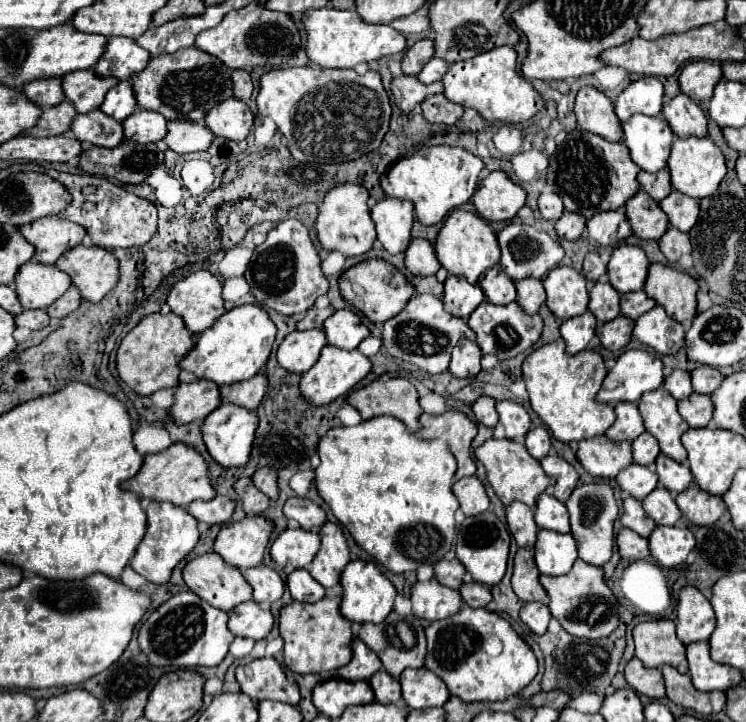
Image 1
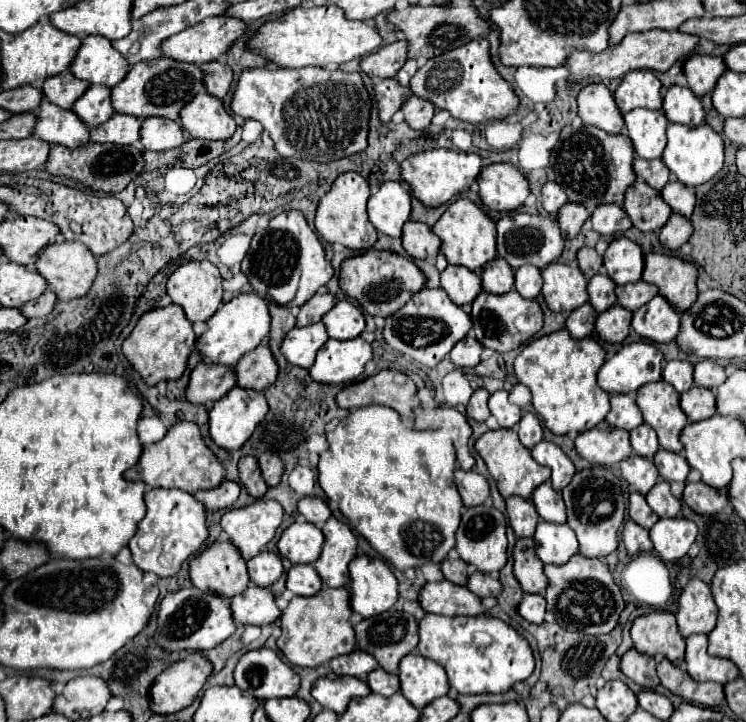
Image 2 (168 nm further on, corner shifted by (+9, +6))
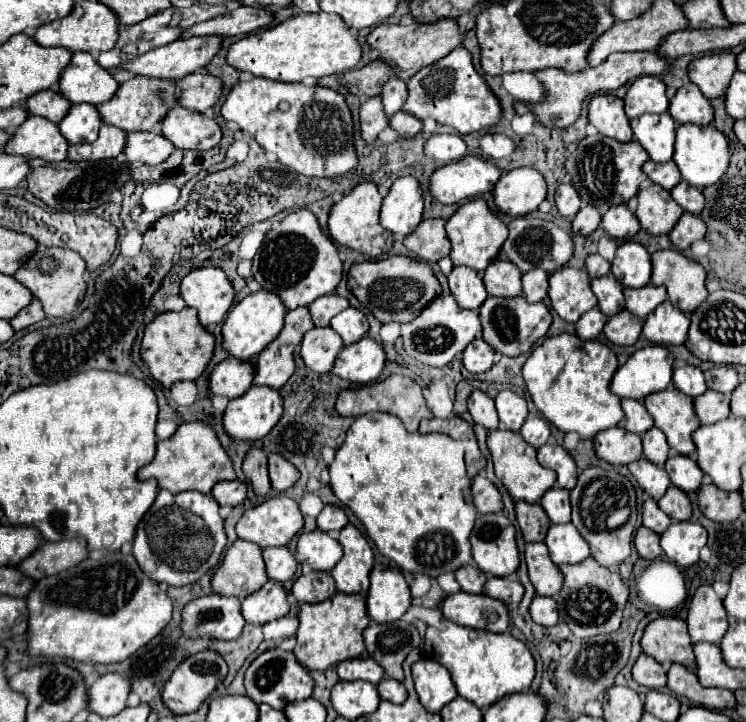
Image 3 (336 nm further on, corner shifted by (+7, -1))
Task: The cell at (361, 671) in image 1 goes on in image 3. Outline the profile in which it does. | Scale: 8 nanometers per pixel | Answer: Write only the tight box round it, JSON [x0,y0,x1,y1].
[336,658,384,684]

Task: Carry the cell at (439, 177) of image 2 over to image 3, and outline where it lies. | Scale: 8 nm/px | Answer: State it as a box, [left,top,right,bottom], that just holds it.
[430,156,500,204]

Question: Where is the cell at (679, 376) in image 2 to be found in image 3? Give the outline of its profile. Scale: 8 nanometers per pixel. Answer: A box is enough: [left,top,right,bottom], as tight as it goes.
[672,366,708,398]

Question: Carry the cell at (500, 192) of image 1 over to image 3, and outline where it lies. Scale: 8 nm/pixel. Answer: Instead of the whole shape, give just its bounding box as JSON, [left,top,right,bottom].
[492,168,546,218]

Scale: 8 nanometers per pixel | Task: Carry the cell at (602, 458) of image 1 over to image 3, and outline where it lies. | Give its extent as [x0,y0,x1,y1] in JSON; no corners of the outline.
[594,428,642,466]

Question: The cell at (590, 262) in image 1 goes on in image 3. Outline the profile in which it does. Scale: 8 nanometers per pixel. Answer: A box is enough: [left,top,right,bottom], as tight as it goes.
[586,254,610,278]

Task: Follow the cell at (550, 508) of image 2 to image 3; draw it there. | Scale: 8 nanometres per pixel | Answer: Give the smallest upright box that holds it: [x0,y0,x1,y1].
[540,486,570,524]

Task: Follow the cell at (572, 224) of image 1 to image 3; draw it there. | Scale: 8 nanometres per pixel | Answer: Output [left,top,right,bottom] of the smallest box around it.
[572,206,600,236]

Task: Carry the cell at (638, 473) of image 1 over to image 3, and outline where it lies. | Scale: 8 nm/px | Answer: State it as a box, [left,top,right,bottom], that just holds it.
[628,458,670,500]

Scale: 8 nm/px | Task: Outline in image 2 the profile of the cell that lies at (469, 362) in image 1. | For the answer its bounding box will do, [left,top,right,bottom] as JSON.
[450,335,482,369]

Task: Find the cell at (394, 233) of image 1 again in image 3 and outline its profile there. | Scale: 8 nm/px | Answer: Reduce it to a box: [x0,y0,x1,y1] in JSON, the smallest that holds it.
[380,176,422,240]

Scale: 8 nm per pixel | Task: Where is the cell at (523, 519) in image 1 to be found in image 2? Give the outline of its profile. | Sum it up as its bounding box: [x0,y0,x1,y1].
[506,497,540,537]

